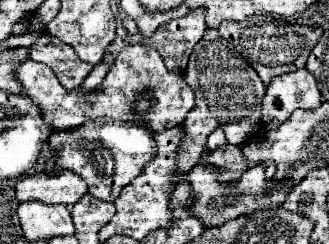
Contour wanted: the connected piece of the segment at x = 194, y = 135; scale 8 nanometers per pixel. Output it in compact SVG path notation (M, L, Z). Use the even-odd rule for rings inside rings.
M208 28L200 42L194 46L188 68L184 72L184 80L194 90L196 106L184 120L188 138L184 142L184 150L180 150L180 172L190 170L198 154L202 154L208 134L216 128L222 128L226 140L236 146L244 144L244 140L256 134L256 130L260 130L260 106L266 92L264 82L260 80L256 70L242 58L242 54L236 52L236 48L226 38L220 36L218 28Z

